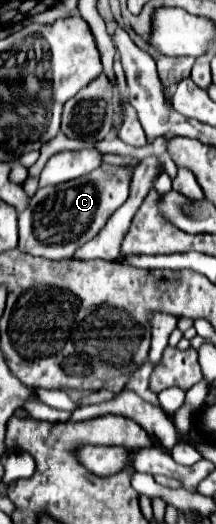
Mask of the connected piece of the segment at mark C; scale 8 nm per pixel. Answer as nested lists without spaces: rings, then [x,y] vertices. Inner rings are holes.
[[[102,164],[92,174],[80,176],[76,180],[40,188],[28,208],[18,214],[18,230],[20,242],[18,248],[26,254],[48,258],[48,260],[64,260],[72,258],[74,250],[84,242],[92,240],[106,220],[126,202],[132,182],[132,166],[112,166]]]

